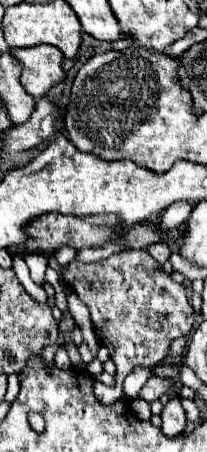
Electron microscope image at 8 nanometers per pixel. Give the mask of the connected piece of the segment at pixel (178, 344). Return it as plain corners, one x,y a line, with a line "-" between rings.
186,337
174,339
174,341
172,341
172,345
170,345
170,349
168,349
168,355
166,355
166,359
164,359
160,365
166,365
166,361
172,361
172,359
180,357
180,355
182,355
182,351
184,351
184,347
186,347

